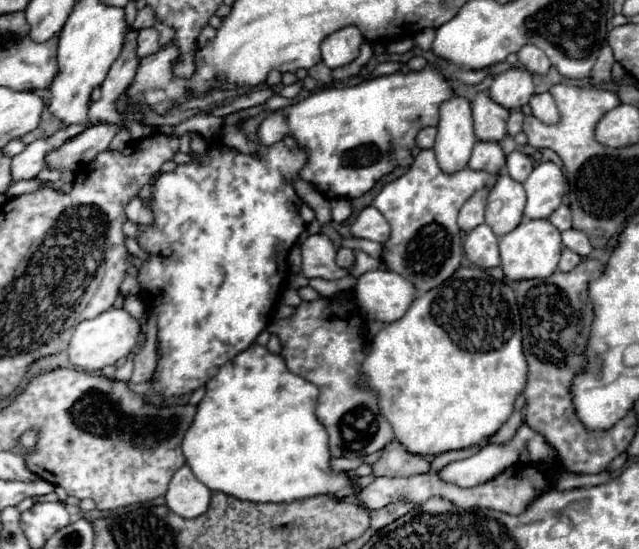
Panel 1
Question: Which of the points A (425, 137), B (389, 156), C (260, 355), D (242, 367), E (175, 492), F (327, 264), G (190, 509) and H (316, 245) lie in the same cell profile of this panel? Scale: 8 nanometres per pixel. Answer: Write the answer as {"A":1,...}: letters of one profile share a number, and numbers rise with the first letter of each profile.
{"A":1,"B":2,"C":3,"D":3,"E":4,"F":5,"G":4,"H":5}

